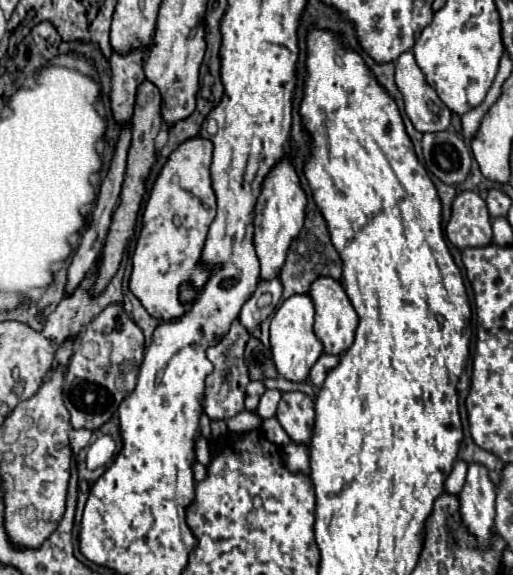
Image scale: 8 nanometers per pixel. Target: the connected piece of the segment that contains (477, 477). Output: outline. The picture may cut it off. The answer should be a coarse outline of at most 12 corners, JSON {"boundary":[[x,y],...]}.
{"boundary":[[470,464],[460,512],[482,550],[492,538],[496,486]]}

